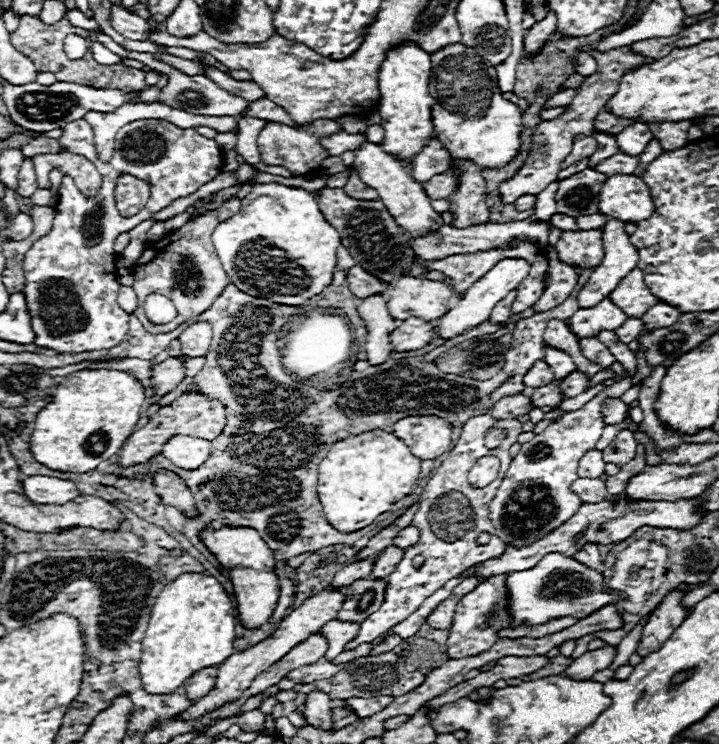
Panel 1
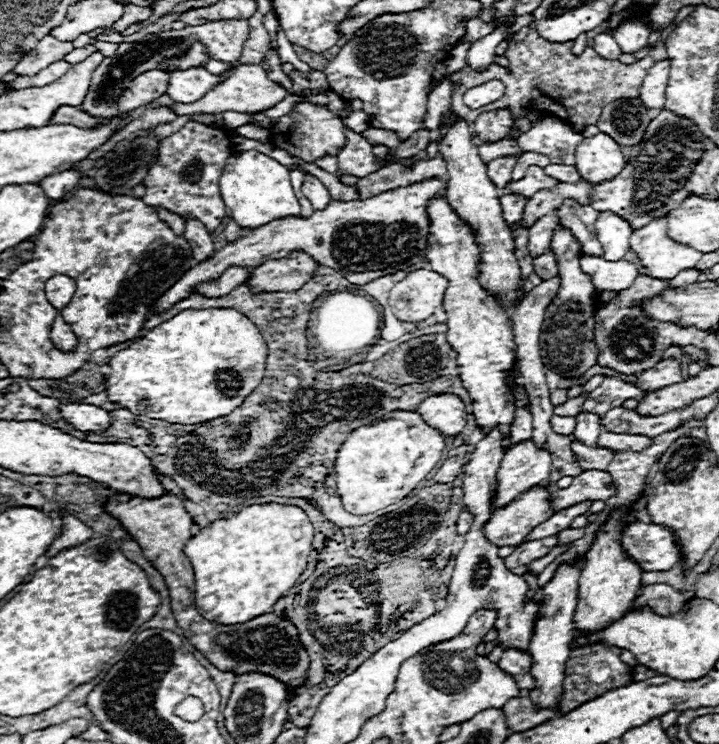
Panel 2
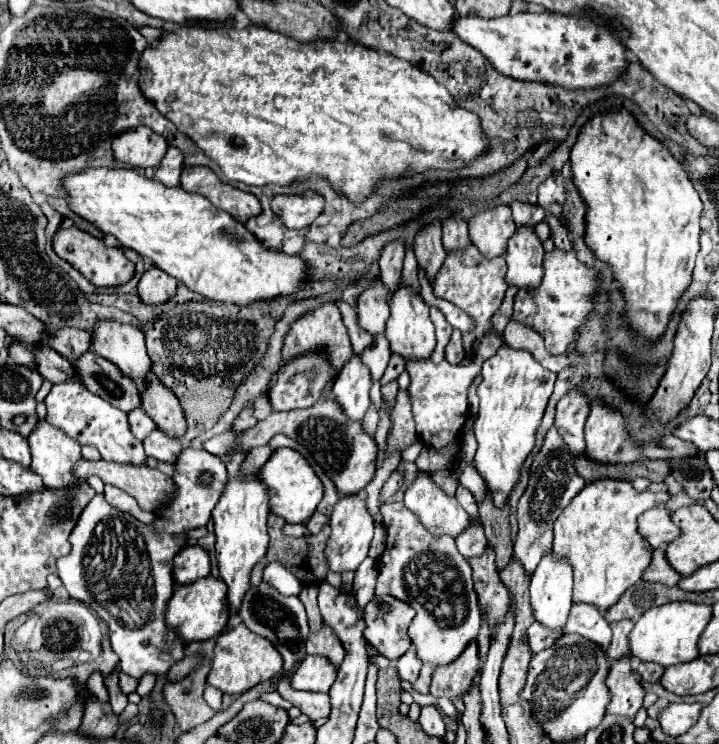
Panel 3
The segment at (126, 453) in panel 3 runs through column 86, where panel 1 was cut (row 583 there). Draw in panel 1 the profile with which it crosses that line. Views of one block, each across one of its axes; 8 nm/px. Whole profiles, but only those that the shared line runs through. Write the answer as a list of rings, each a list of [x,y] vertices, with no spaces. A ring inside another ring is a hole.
[[[490,414],[474,416],[462,426],[462,434],[458,438],[458,444],[448,452],[448,458],[432,474],[430,482],[426,484],[424,492],[420,494],[420,508],[418,508],[414,522],[412,522],[416,528],[420,528],[420,540],[414,546],[406,548],[402,562],[396,566],[396,570],[392,574],[388,574],[388,588],[386,588],[382,606],[374,614],[370,614],[370,618],[366,618],[366,622],[362,622],[360,634],[356,636],[354,642],[350,642],[346,646],[346,650],[356,648],[362,642],[372,642],[378,636],[386,634],[392,626],[396,626],[398,622],[406,620],[412,612],[416,612],[418,606],[428,596],[432,596],[438,588],[442,588],[450,578],[458,576],[460,572],[464,572],[472,564],[478,564],[478,562],[484,562],[490,558],[498,558],[506,550],[506,544],[502,540],[498,540],[498,536],[494,534],[494,524],[488,518],[488,514],[490,514],[490,500],[494,498],[502,478],[506,476],[510,462],[512,462],[512,456],[508,450],[516,442],[520,432],[522,432],[522,422],[518,422],[514,418],[512,420],[492,420]],[[484,422],[492,422],[486,426],[506,430],[506,438],[492,450],[488,450],[484,446]],[[482,456],[500,458],[502,466],[500,466],[498,478],[492,484],[488,484],[486,488],[470,488],[468,470]],[[482,532],[490,534],[488,544],[476,542],[478,534],[482,534]],[[416,554],[424,556],[424,566],[420,570],[414,570],[414,566],[412,566],[412,558]]]

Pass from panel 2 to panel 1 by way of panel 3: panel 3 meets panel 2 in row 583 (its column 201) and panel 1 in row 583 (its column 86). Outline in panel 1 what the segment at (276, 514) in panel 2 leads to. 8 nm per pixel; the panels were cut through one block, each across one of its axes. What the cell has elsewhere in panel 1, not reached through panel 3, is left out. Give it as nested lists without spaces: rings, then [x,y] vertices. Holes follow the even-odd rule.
[[[198,572],[180,574],[162,588],[150,614],[140,658],[144,690],[150,694],[170,694],[194,672],[222,664],[234,648],[234,624],[236,608],[214,576]]]

